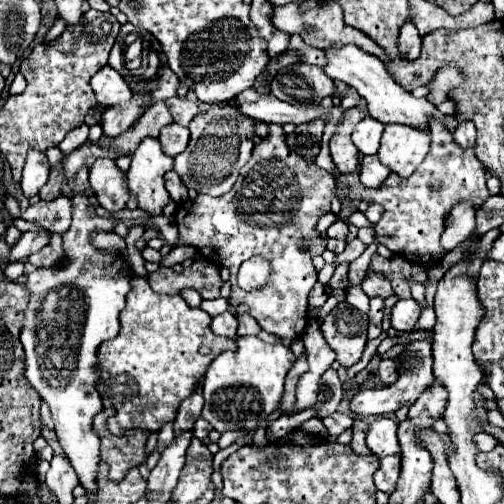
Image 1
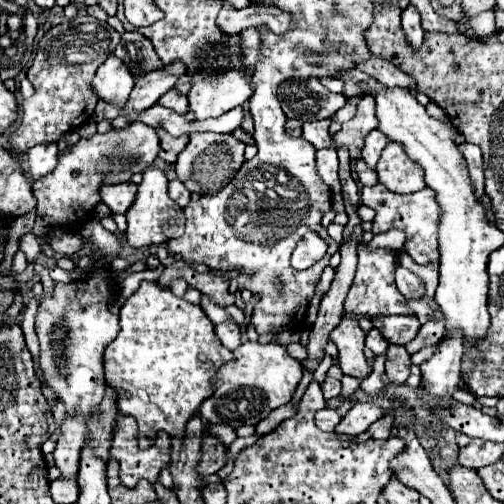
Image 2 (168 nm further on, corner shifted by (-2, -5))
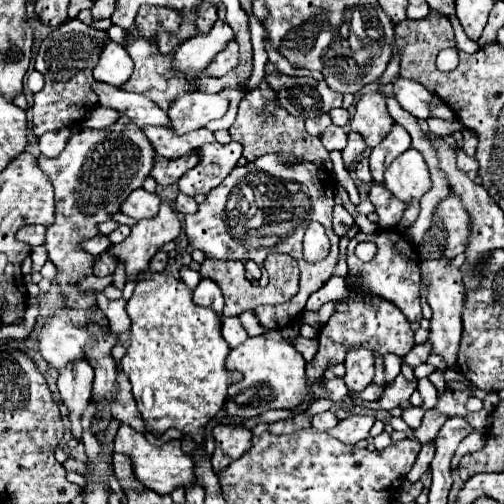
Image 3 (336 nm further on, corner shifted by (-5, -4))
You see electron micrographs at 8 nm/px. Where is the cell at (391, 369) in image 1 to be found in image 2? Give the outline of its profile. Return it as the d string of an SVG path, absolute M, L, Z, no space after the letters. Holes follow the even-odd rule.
M389 346L387 360L385 360L385 372L389 380L395 384L403 384L411 374L411 354L405 350L405 346Z

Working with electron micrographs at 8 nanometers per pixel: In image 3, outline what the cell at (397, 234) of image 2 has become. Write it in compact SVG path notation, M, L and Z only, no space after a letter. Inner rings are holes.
M410 147L402 155L398 155L384 171L384 187L390 189L394 197L410 203L410 209L404 213L402 221L397 226L401 233L405 233L418 219L420 197L432 189L430 171L422 153Z

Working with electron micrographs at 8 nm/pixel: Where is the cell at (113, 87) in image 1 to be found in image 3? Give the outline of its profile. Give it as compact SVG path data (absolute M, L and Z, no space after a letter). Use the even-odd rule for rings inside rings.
M108 41L108 45L100 55L98 65L94 67L94 79L114 87L122 87L128 81L130 73L132 73L132 59L128 51L122 45Z

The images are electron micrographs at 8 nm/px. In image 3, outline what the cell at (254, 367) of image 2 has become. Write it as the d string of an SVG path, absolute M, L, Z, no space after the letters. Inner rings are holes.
M248 337L240 347L232 349L226 367L230 371L240 371L244 379L228 387L228 399L224 411L234 417L256 417L268 409L294 409L306 395L306 375L304 357L288 341L274 341L264 337Z

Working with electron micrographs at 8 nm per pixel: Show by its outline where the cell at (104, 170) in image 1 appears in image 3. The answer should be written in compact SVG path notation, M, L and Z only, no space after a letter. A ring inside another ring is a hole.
M134 189L134 193L126 197L120 211L134 219L146 219L154 217L158 213L158 207L160 207L160 197L156 193L148 193L146 189Z

